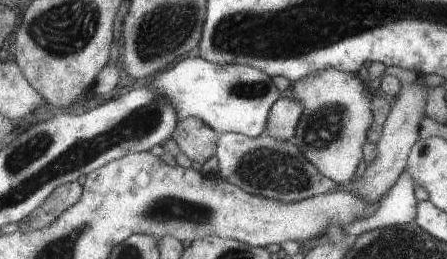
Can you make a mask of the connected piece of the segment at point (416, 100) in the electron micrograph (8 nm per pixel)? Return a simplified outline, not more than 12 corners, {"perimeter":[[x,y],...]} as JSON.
{"perimeter":[[390,66],[400,81],[375,155],[345,184],[368,205],[404,170],[418,139],[426,75]]}

